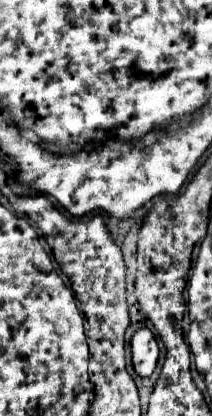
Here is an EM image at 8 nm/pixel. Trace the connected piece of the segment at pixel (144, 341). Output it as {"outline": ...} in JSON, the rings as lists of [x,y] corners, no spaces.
{"outline":[[[141,328],[141,330],[137,330],[133,334],[131,352],[133,352],[133,368],[135,368],[135,372],[141,378],[151,376],[155,366],[157,366],[159,346],[157,346],[157,340],[155,340],[155,336],[153,336],[153,332],[149,328]]]}

